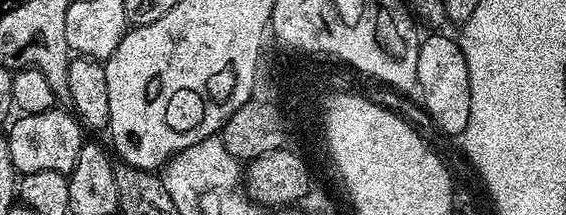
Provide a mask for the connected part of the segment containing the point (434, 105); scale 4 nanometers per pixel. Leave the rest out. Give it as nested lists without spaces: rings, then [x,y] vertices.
[[[434,32],[431,38],[423,37],[418,43],[418,59],[416,60],[417,93],[422,93],[422,102],[430,113],[430,118],[446,134],[460,136],[468,124],[470,111],[470,81],[468,80],[468,64],[464,60],[464,52],[457,41],[454,42],[446,34]]]

